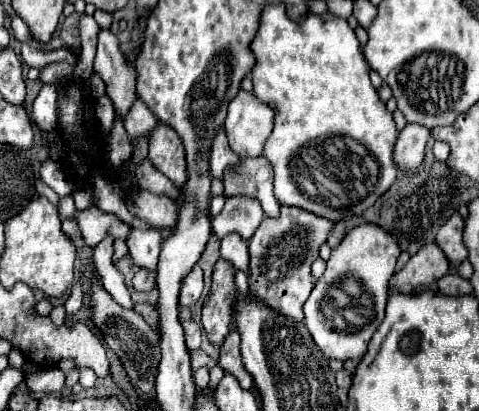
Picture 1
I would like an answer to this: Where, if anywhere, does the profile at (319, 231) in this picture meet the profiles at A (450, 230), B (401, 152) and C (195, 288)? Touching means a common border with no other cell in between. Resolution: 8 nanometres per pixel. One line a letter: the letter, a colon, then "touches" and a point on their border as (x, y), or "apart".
A: apart
B: apart
C: apart

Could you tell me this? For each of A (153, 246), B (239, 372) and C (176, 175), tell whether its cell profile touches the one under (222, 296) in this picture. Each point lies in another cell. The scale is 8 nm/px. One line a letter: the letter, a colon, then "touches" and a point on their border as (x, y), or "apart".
A: apart
B: touches (226, 336)
C: apart

